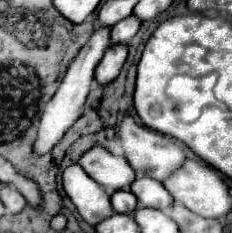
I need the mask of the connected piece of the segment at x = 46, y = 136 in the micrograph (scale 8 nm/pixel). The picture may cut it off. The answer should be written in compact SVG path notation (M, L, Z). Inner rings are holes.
M97 28L97 30L93 32L91 40L85 44L85 48L79 52L79 56L75 58L75 62L73 62L71 68L67 70L67 76L63 78L59 90L57 90L55 96L47 102L45 112L43 112L43 116L41 116L41 126L39 126L37 140L35 140L35 144L33 144L33 152L35 152L37 156L43 156L43 154L51 152L53 146L55 146L57 142L61 142L61 138L65 136L65 132L67 132L67 130L77 122L77 118L81 116L85 98L87 98L89 88L91 88L91 82L93 82L95 68L97 68L99 60L103 58L105 50L107 50L109 30L111 30L111 28Z

